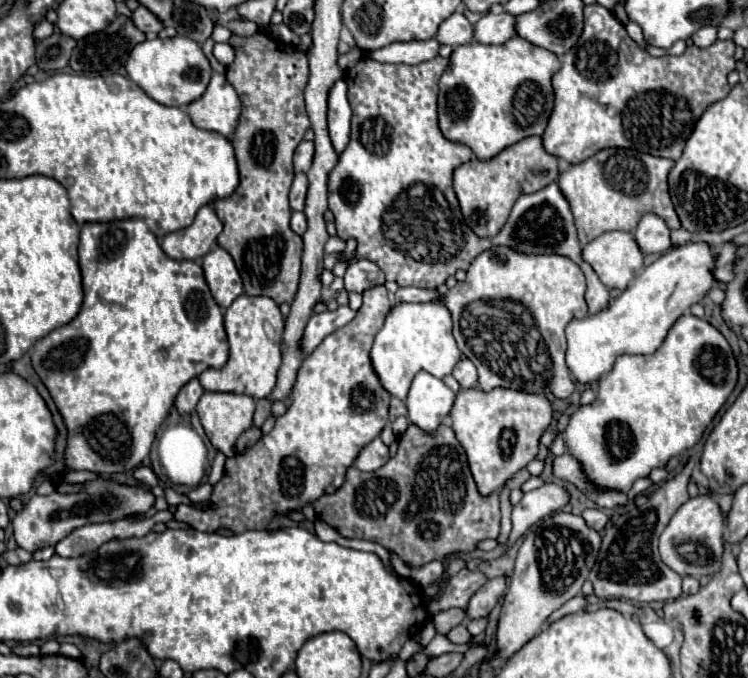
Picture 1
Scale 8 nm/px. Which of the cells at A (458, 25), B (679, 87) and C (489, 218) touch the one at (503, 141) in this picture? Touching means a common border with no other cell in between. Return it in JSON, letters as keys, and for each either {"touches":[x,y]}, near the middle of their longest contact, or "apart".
{"A":{"touches":[463,44]},"B":{"touches":[553,97]},"C":{"touches":[505,148]}}

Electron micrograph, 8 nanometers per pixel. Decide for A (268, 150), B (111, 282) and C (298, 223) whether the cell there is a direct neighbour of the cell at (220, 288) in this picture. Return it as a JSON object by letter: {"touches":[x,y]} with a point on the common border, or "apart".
{"A":{"touches":[234,263]},"B":{"touches":[209,287]},"C":"apart"}

